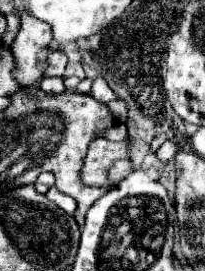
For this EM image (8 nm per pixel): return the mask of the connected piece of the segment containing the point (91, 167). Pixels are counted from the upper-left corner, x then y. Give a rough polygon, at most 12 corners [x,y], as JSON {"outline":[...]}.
{"outline":[[97,137],[89,145],[81,181],[109,187],[109,169],[133,161],[133,139]]}

